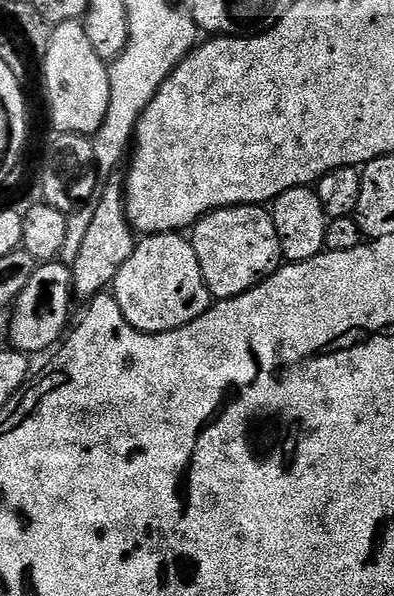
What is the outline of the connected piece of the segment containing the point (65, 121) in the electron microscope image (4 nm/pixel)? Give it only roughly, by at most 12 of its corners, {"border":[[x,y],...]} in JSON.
{"border":[[79,20],[52,27],[43,84],[59,132],[94,137],[109,64]]}

